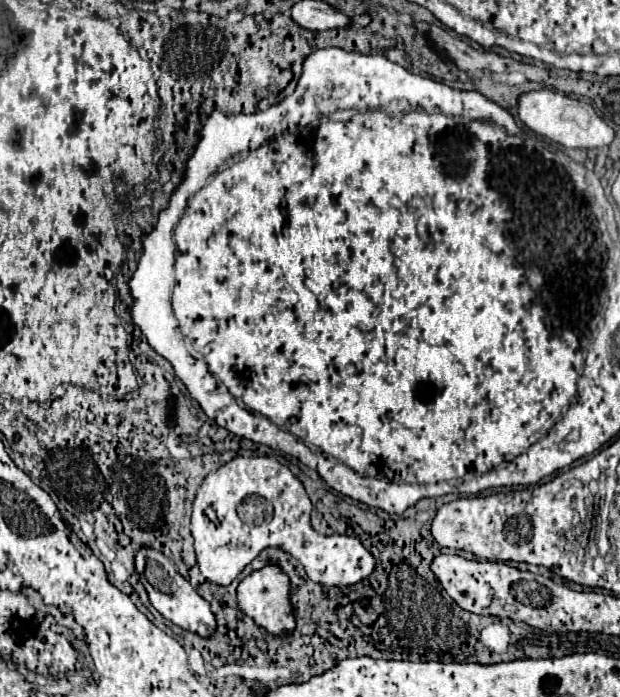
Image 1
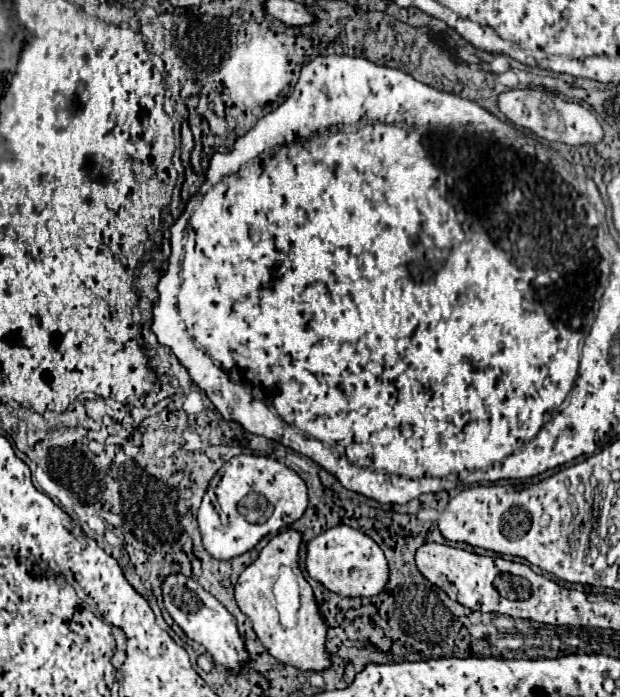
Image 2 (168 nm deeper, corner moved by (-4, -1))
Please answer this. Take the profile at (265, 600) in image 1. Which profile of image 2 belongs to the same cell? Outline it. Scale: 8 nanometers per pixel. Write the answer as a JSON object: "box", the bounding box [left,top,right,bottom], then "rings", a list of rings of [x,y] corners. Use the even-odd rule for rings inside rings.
{"box":[234,530,330,670],"rings":[[[286,530],[278,536],[274,536],[266,548],[260,552],[260,556],[240,574],[234,594],[238,608],[250,618],[256,636],[260,642],[266,646],[266,650],[282,664],[296,666],[300,670],[326,670],[330,666],[328,654],[324,650],[324,638],[326,638],[326,624],[318,612],[314,592],[310,584],[304,580],[302,574],[296,572],[298,576],[298,586],[300,586],[300,610],[298,610],[298,622],[294,628],[286,628],[280,624],[276,604],[274,604],[274,594],[272,594],[272,584],[278,578],[278,568],[280,566],[292,566],[298,570],[298,548],[300,548],[300,534],[294,530]]]}

